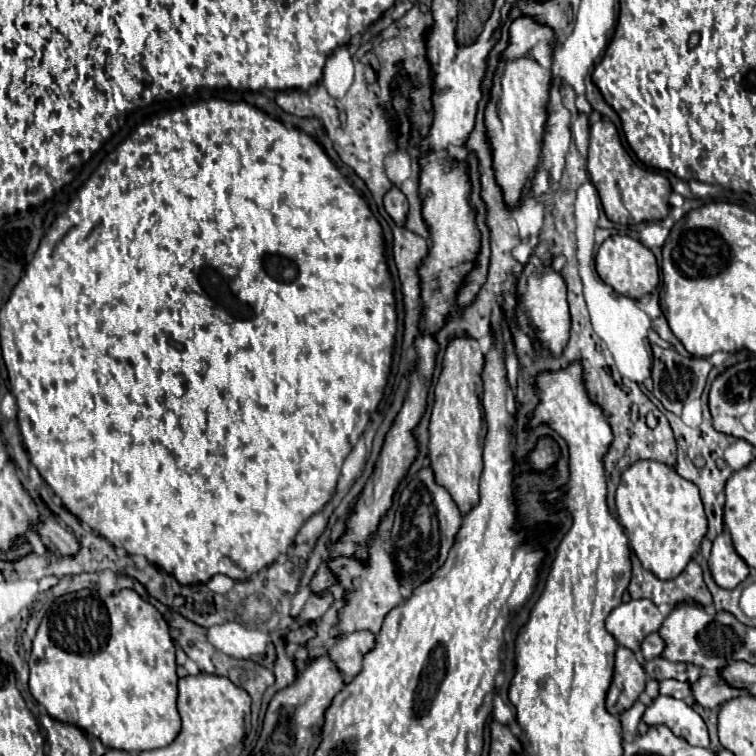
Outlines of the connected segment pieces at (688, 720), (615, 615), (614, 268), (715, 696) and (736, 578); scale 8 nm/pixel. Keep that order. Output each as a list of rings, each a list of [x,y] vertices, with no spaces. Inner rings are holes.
[[[657,696],[653,704],[645,710],[643,722],[647,722],[649,726],[665,724],[669,730],[673,730],[675,736],[685,738],[691,746],[709,748],[709,732],[703,718],[683,700]]]
[[[631,600],[617,606],[607,618],[607,632],[617,640],[617,644],[639,652],[641,640],[651,632],[659,632],[665,616],[651,600]]]
[[[619,234],[609,236],[597,250],[595,266],[599,278],[605,284],[609,284],[615,292],[621,292],[623,296],[629,296],[633,300],[641,300],[645,294],[653,292],[659,284],[659,268],[653,252],[631,236],[619,236]]]
[[[701,676],[701,680],[691,684],[691,694],[695,698],[695,702],[703,708],[717,708],[723,702],[745,694],[743,690],[731,688],[727,686],[719,676],[711,678],[711,676]]]
[[[723,530],[713,540],[709,568],[711,568],[711,574],[713,574],[715,582],[721,588],[735,588],[749,576],[749,566],[735,552],[731,536],[729,536],[727,530]]]

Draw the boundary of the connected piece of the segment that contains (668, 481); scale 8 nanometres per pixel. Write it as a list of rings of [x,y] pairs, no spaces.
[[[639,460],[623,472],[617,488],[617,518],[625,526],[643,568],[651,570],[659,580],[677,578],[707,534],[707,518],[697,486],[655,460]]]

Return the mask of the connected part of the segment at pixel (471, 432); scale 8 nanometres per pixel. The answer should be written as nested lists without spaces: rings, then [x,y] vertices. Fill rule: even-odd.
[[[455,338],[445,350],[443,372],[435,386],[435,404],[429,424],[429,460],[439,486],[443,486],[459,512],[467,516],[479,500],[479,480],[483,472],[483,444],[485,444],[485,410],[481,404],[483,380],[481,372],[485,358],[479,342],[471,338]]]

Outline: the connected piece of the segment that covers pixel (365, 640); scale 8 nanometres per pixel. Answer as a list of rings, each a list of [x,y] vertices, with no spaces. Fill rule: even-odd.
[[[353,632],[341,636],[341,640],[331,650],[327,650],[329,658],[343,672],[347,684],[353,680],[353,676],[357,676],[357,672],[361,672],[361,660],[365,658],[365,652],[373,650],[373,644],[375,644],[373,632]]]

